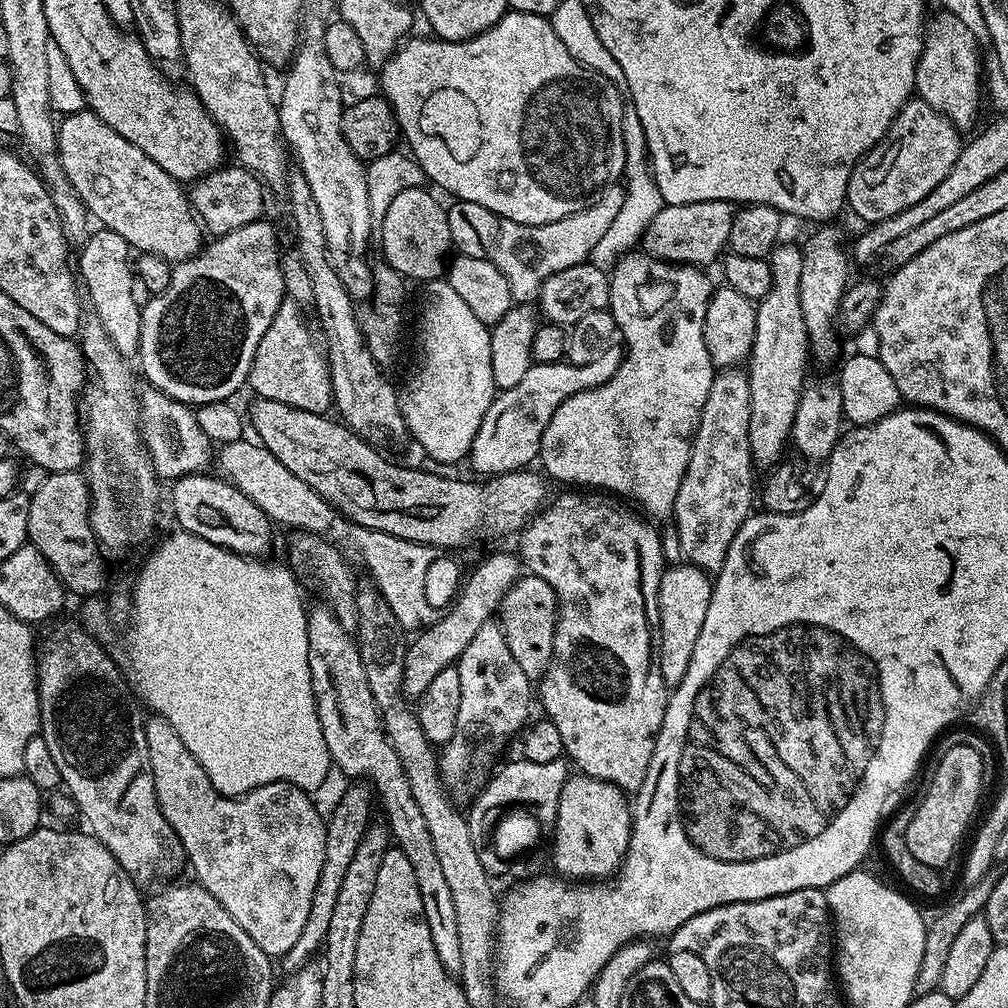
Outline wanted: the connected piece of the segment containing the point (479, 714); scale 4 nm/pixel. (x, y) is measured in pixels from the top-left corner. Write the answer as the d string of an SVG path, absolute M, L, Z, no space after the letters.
M499 623L484 624L470 641L470 646L458 661L462 678L462 702L458 712L456 733L443 745L438 756L440 777L453 801L471 801L483 789L486 776L483 772L491 769L492 755L511 736L525 731L528 711L534 708L534 684L518 666L517 659L510 652L506 634Z

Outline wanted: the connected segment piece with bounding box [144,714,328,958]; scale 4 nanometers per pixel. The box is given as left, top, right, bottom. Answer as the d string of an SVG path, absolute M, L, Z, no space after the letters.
M149 715L144 729L160 809L178 834L187 863L196 871L195 879L218 898L230 918L234 918L234 922L258 942L269 958L286 955L306 926L326 858L326 820L320 817L313 797L296 784L287 784L284 780L255 788L247 796L223 796L210 782L206 770L202 770L198 758L186 750L186 742L178 738L178 730L174 730L164 716Z

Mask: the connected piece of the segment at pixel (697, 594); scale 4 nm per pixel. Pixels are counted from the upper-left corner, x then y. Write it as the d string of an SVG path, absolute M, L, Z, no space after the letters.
M677 562L669 564L665 567L660 585L658 586L658 618L660 619L660 669L662 670L662 678L665 685L675 686L682 682L682 678L686 678L686 670L690 670L690 658L694 654L694 645L698 642L698 633L702 631L702 622L706 622L706 610L710 610L710 598L712 597L712 585L714 583L713 577L709 573L703 572L698 566L689 564L687 562Z

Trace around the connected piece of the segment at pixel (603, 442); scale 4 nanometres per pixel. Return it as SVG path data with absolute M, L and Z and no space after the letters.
M633 250L620 257L620 261L610 273L608 308L617 323L626 355L620 361L620 368L609 381L598 385L597 388L586 389L585 392L576 393L567 398L550 418L549 425L546 426L545 434L542 436L538 457L539 463L544 463L543 471L549 477L552 475L554 479L561 480L564 486L583 486L588 490L603 490L605 493L615 494L629 501L637 500L641 504L639 507L649 517L666 516L668 518L672 516L674 502L678 498L678 486L682 486L682 478L690 462L692 438L696 434L696 427L700 425L702 406L706 406L706 398L710 394L710 382L717 374L717 369L710 358L710 350L706 350L706 338L704 337L706 310L712 301L714 283L712 284L711 278L704 272L707 271L690 264L669 264L668 261L658 260L643 250Z

